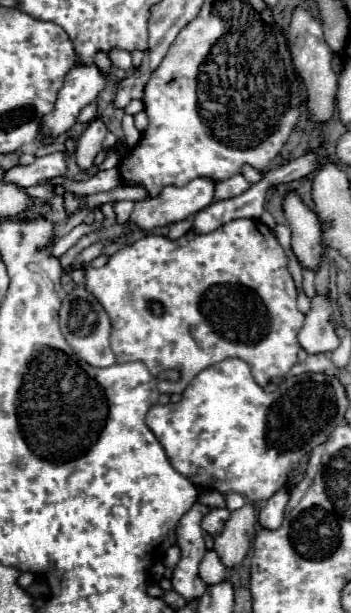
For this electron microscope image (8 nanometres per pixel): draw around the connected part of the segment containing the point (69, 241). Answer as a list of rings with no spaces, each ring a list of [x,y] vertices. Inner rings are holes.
[[[82,223],[82,225],[78,225],[78,227],[74,227],[68,235],[64,235],[62,239],[58,239],[58,241],[56,241],[56,245],[54,245],[54,251],[52,251],[52,253],[54,253],[56,257],[60,257],[60,255],[62,255],[62,253],[66,253],[66,251],[68,251],[68,249],[70,249],[70,247],[72,247],[72,245],[74,245],[74,243],[84,235],[84,233],[88,233],[88,231],[92,231],[92,229],[94,229],[94,225],[86,225],[86,223]]]

